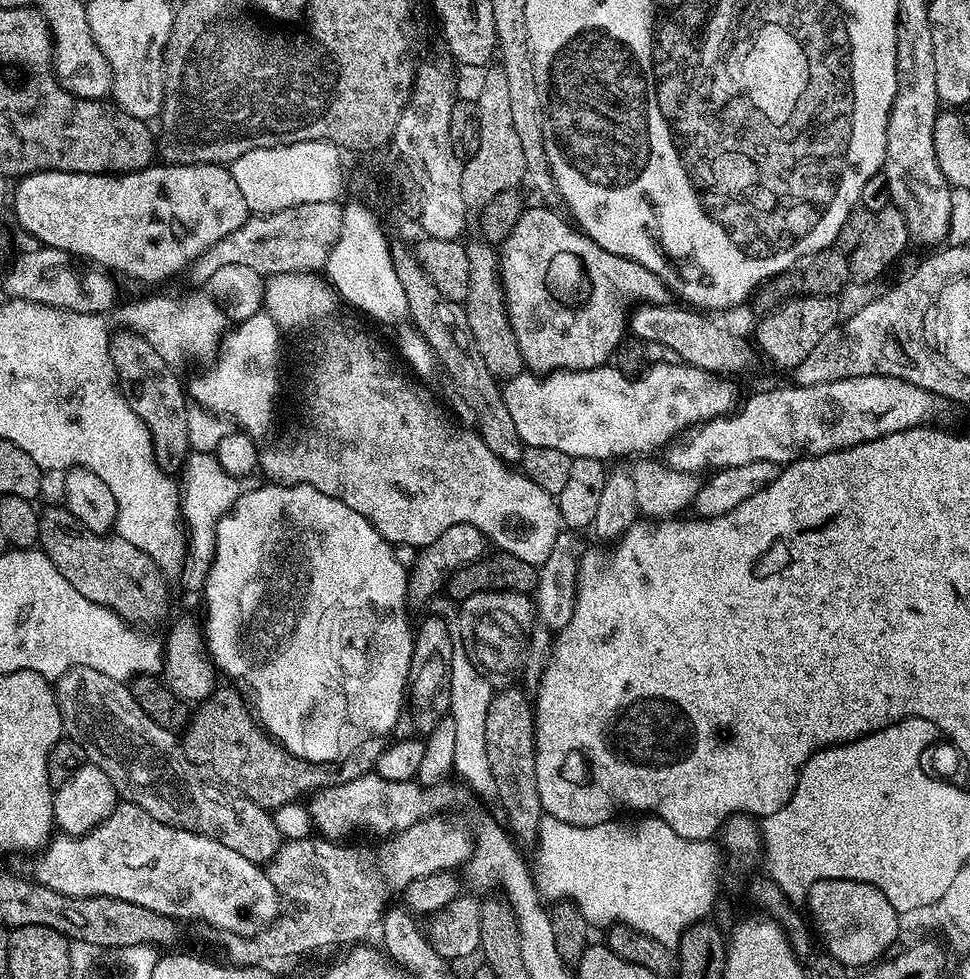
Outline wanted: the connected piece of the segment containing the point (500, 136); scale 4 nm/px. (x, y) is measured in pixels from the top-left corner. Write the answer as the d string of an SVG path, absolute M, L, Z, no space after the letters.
M499 70L483 73L480 93L474 96L478 110L478 150L463 161L462 198L470 210L481 210L498 194L511 188L519 189L525 183L526 157L514 130L514 117L510 110L510 89L506 74Z

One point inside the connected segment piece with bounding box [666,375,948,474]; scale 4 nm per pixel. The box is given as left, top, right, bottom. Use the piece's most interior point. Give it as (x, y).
(782, 425)

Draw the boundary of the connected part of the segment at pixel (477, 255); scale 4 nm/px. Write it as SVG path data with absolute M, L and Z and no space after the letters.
M484 242L477 243L467 245L470 258L470 290L466 290L463 303L466 318L470 318L474 342L478 342L478 351L482 353L482 359L492 371L492 375L497 378L511 378L522 371L525 363L518 350L518 342L514 338L514 330L510 326L506 310L504 287L500 281L500 257L495 247Z

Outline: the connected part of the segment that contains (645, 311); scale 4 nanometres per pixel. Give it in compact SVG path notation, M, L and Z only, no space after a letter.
M669 302L663 306L640 304L630 312L630 332L635 339L645 344L661 344L674 350L677 361L701 368L713 374L732 374L728 372L744 372L752 364L754 348L736 332L723 328L711 320L711 315L700 310L693 310L679 303Z

